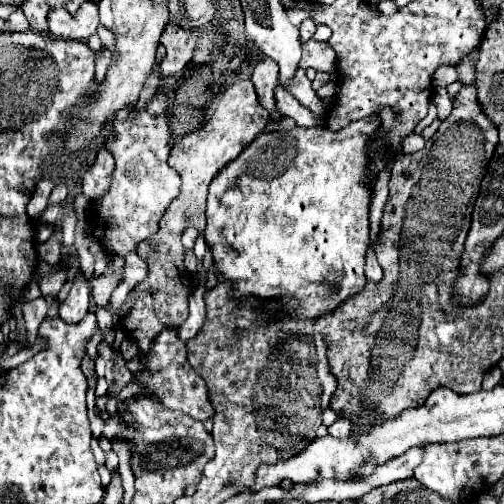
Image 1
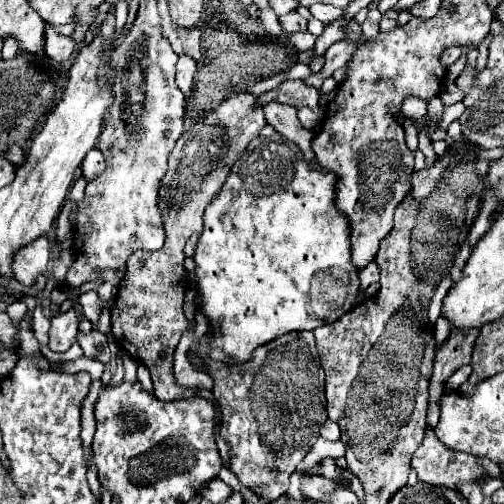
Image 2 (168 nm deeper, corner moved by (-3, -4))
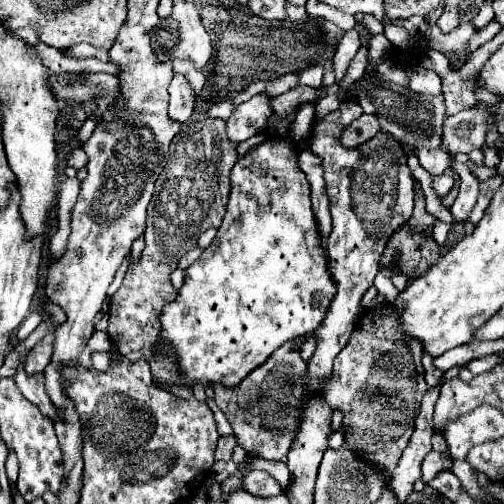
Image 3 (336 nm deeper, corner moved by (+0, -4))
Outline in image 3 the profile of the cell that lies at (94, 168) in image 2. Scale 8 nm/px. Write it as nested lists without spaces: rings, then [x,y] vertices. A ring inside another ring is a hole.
[[[76,147],[76,149],[70,151],[70,155],[68,155],[68,165],[80,169],[80,167],[84,167],[86,163],[88,163],[88,157],[86,157],[86,153],[84,153],[82,147]]]

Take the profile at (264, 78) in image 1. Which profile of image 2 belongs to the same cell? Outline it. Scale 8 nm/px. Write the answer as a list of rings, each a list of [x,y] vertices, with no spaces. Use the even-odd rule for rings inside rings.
[[[269,101],[263,105],[263,113],[265,113],[267,123],[273,125],[279,135],[297,143],[301,147],[301,151],[305,153],[305,161],[309,165],[313,165],[313,157],[315,157],[315,153],[311,151],[313,135],[311,135],[311,131],[301,127],[301,123],[297,119],[297,109],[289,107],[285,103],[279,103],[279,101]]]

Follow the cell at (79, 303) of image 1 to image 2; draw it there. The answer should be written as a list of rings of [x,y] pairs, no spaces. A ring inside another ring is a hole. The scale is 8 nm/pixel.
[[[71,307],[65,313],[59,313],[51,319],[51,333],[49,333],[49,349],[57,353],[65,353],[73,343],[77,343],[79,333],[79,313]]]

